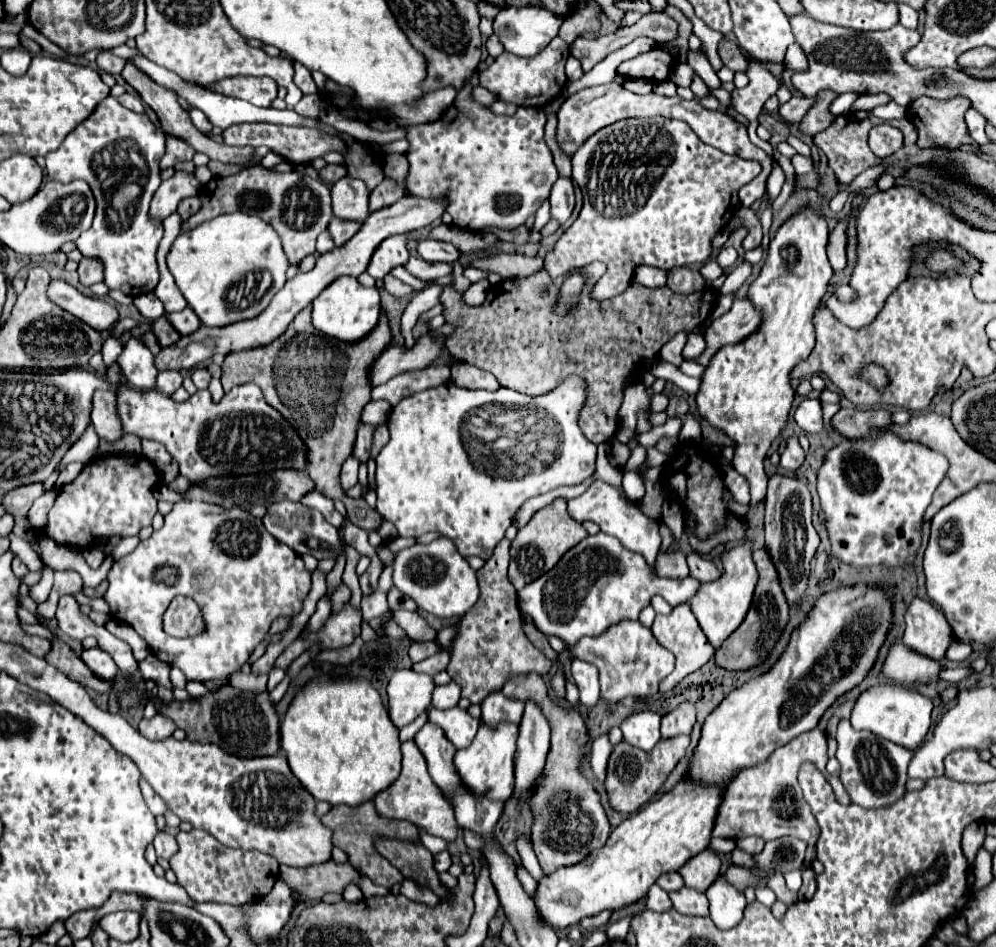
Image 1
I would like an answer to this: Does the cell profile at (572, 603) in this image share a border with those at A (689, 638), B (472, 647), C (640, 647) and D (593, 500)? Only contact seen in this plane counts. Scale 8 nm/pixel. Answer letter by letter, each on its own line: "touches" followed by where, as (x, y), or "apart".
A: touches (679, 604)
B: touches (517, 599)
C: touches (606, 630)
D: touches (628, 549)

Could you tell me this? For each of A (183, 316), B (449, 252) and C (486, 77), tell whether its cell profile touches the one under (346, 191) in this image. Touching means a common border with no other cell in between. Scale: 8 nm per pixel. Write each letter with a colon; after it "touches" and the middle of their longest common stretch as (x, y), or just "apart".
A: apart
B: apart
C: apart

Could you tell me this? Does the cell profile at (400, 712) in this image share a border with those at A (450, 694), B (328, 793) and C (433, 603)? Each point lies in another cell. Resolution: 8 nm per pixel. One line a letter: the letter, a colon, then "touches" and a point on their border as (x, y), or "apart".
A: touches (431, 696)
B: touches (391, 720)
C: apart

